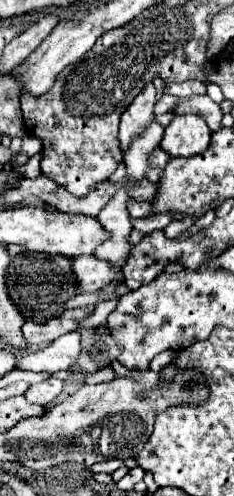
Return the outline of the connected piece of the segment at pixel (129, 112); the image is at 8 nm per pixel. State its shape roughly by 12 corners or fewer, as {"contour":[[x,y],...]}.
{"contour":[[149,82],[121,116],[121,148],[129,136],[149,124],[157,102]]}

